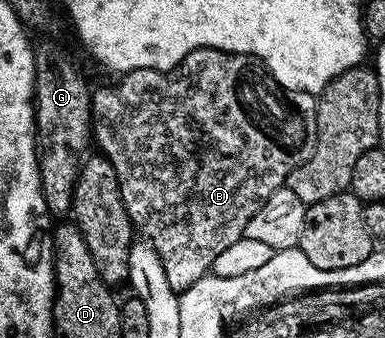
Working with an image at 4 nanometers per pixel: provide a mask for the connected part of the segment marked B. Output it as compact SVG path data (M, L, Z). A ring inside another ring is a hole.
M196 49L186 55L174 69L132 69L118 81L121 82L114 89L94 88L92 90L91 133L101 156L108 159L111 167L115 167L115 175L121 188L121 198L127 215L133 221L134 230L144 240L152 243L163 263L167 283L171 283L173 289L180 291L191 287L199 278L206 276L212 270L215 255L219 255L219 251L227 251L231 243L244 237L251 215L255 215L255 211L263 207L267 198L288 182L291 171L295 171L295 167L311 159L311 151L315 151L317 138L317 97L311 93L285 89L270 75L265 64L257 58L249 57L246 53L224 53L222 49Z

